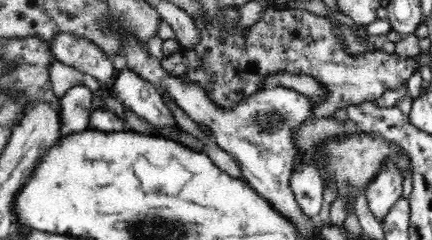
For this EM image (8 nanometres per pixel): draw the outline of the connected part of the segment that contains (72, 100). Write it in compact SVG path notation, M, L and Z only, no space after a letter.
M72 86L60 100L62 106L62 138L72 132L88 130L88 112L92 110L94 90L88 86Z

